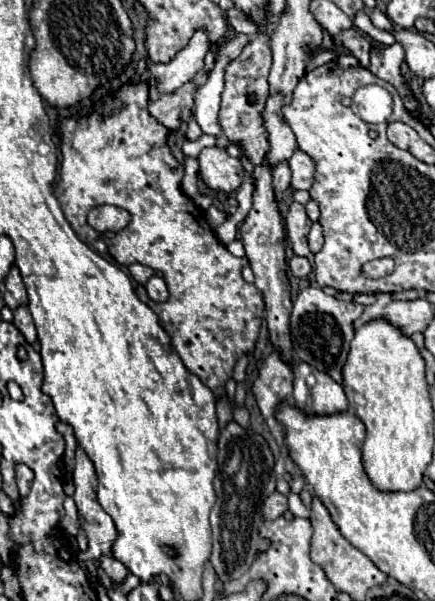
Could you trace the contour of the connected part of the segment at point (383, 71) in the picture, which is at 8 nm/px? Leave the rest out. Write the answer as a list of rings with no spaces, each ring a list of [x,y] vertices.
[[[394,42],[392,46],[372,46],[370,48],[370,72],[374,72],[378,78],[394,84],[394,88],[398,88],[400,96],[404,98],[404,106],[410,112],[418,112],[418,100],[414,98],[414,94],[410,92],[408,84],[404,82],[402,74],[400,74],[400,64],[404,60],[404,48]]]

